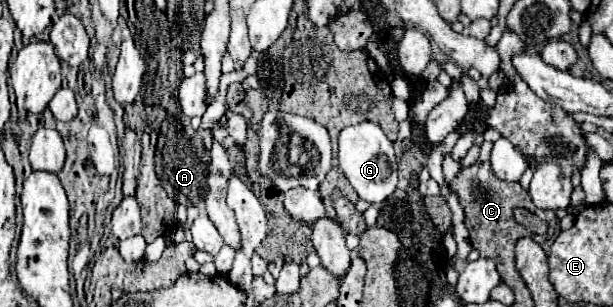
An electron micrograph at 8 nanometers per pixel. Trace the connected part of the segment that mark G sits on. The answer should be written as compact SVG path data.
M374 123L350 125L340 131L338 137L338 161L344 177L356 189L358 197L368 203L382 203L388 195L394 193L398 171L396 171L396 155L392 141L384 135L384 131Z

